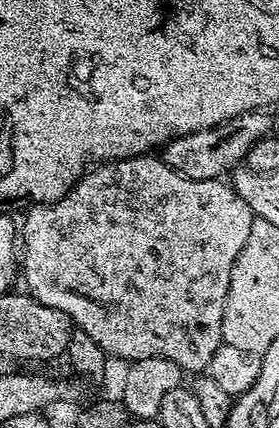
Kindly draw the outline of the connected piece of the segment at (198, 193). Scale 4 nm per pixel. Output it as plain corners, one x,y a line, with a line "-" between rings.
156,155
105,161
91,166
87,173
83,173
74,187
62,195
62,199
50,201
46,205
32,205
25,212
22,228
22,281
24,277
30,296
38,299
38,303
46,303
46,307
54,307
65,313
73,326
86,331
86,335
90,335
90,339
94,339
94,343
98,343
98,347
102,347
109,358
121,357
124,363
131,363
138,359
161,357
170,359
170,363
178,363
185,374
200,375
207,370
210,359
214,359
214,351
218,351
222,344
222,311
226,307
230,271
234,267
234,259
238,259
238,251
246,247
252,219
250,207
246,207
246,203
242,203
240,196
223,180
186,179
186,175
178,175
178,171
174,171

